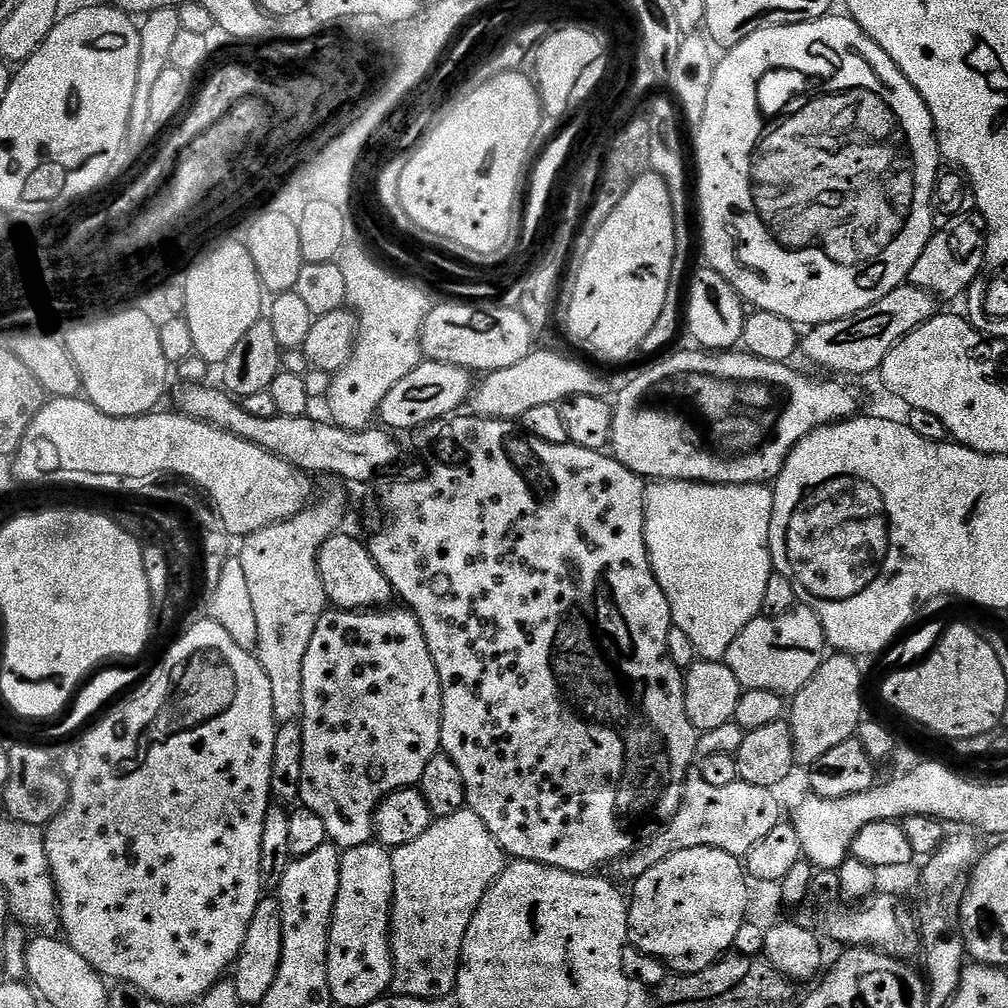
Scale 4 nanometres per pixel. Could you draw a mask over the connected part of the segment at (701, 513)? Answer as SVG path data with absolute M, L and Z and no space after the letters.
M658 480L645 487L644 537L648 547L648 557L652 563L658 586L662 586L662 594L666 594L666 602L670 602L673 625L690 637L690 642L699 659L723 661L728 655L734 638L738 638L738 634L742 634L742 630L746 630L746 626L764 612L766 582L770 582L774 571L768 545L773 506L774 498L768 484L696 484L693 480Z

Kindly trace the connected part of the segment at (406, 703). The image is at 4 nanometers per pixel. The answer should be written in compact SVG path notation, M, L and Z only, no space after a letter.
M392 606L387 610L325 610L322 618L318 618L318 626L314 626L314 638L310 638L310 650L306 650L306 662L302 662L304 711L300 724L302 782L300 783L299 803L303 807L314 810L314 814L318 814L318 818L322 818L329 841L341 850L373 843L376 834L374 814L381 800L386 799L394 790L419 785L422 770L426 770L430 758L434 758L441 751L442 682L438 678L438 666L434 666L434 658L430 658L430 646L426 642L426 634L422 634L422 626L416 615L407 607L396 607Z

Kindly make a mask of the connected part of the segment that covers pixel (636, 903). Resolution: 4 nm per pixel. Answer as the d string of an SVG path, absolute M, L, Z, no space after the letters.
M717 848L678 850L670 854L658 866L650 866L631 885L628 905L628 943L658 958L673 973L706 970L713 962L735 945L738 930L744 925L748 906L748 876L741 857L726 854Z

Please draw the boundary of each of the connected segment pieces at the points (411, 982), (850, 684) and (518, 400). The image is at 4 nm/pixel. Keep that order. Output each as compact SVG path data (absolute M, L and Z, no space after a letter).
M465 806L459 808L454 814L433 819L430 830L426 830L426 834L414 838L414 842L406 842L406 846L402 846L392 852L392 861L394 862L394 898L392 899L392 926L390 929L390 939L392 941L391 991L398 996L413 996L423 1000L442 1000L451 997L456 991L462 942L466 938L466 930L470 926L470 918L474 918L482 898L488 893L489 886L504 873L506 857L502 846L498 846L494 834L490 834L490 830L486 830L486 822L482 822L482 818L478 818L478 814L474 814L471 808Z
M832 654L822 661L819 670L798 690L790 700L790 723L792 726L792 741L794 742L794 754L797 765L810 766L822 758L834 746L853 739L859 733L864 712L864 696L860 693L860 687L864 680L860 677L860 668L857 657L847 654Z
M534 350L522 362L514 362L506 370L489 372L484 380L475 385L470 397L470 412L474 416L485 416L495 420L519 421L526 410L547 404L561 405L571 396L596 394L601 391L600 380L584 364L563 356L560 352Z

